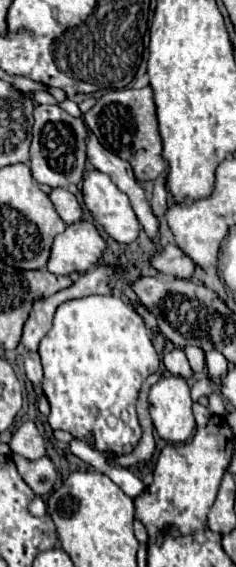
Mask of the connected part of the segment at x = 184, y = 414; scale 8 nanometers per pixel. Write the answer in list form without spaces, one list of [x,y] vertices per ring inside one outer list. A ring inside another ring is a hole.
[[[168,375],[150,387],[150,415],[158,435],[168,443],[184,443],[196,431],[190,387],[184,377]]]

